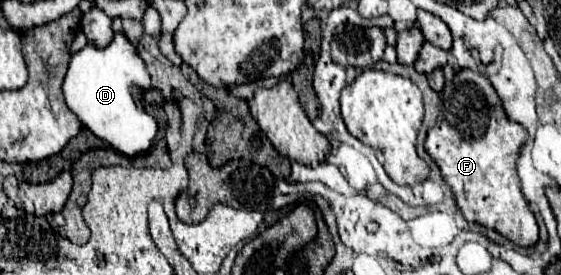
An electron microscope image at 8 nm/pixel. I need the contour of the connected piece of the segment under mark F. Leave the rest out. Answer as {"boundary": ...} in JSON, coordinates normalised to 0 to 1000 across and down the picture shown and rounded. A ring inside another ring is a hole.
{"boundary":[[[822,255],[804,298],[793,305],[786,335],[786,407],[775,465],[761,480],[758,545],[786,611],[790,655],[804,676],[815,749],[822,756],[832,807],[847,807],[886,836],[893,858],[907,865],[922,895],[954,895],[961,880],[961,829],[943,735],[929,698],[929,662],[922,640],[925,545],[939,524],[943,487],[936,458],[911,444],[897,400],[893,356],[886,349],[875,298],[843,255]]]}

